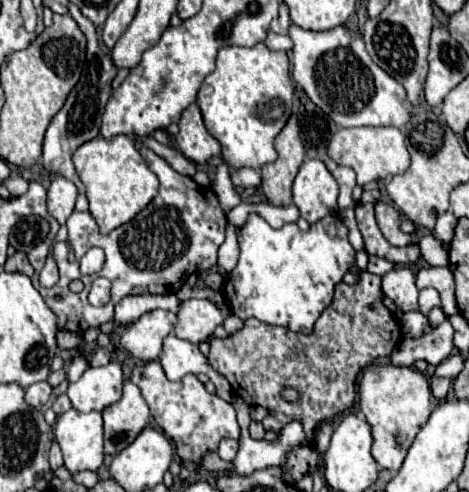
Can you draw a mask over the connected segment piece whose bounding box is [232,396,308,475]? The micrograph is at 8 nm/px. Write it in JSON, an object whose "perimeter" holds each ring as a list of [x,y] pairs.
{"perimeter":[[[239,396],[234,397],[232,404],[236,411],[238,424],[240,429],[242,429],[242,437],[239,439],[238,455],[232,459],[232,471],[234,471],[236,475],[250,475],[252,471],[256,471],[256,469],[266,469],[266,467],[270,467],[270,465],[286,465],[286,459],[288,459],[288,455],[290,455],[294,449],[298,449],[298,447],[302,447],[302,445],[308,445],[306,433],[304,433],[304,427],[302,427],[300,421],[290,421],[290,423],[286,423],[286,427],[280,429],[280,435],[278,435],[274,441],[266,441],[266,439],[254,441],[249,434],[249,426],[251,423],[250,406]]]}

